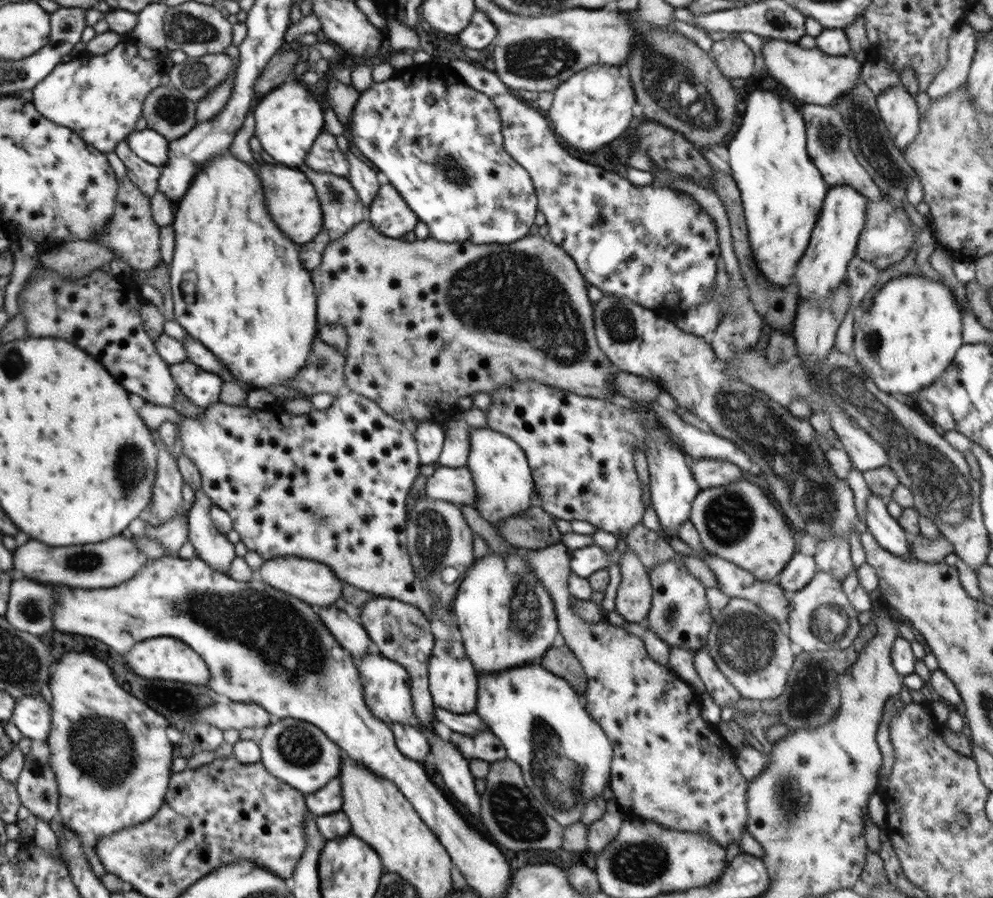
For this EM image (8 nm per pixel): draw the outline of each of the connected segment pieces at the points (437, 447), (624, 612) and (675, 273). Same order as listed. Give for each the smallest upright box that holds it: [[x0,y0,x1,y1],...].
[[412,421,445,464],[615,549,653,623],[462,65,721,310]]

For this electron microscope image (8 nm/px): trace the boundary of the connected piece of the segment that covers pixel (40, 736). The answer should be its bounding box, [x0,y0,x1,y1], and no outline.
[10,695,51,741]

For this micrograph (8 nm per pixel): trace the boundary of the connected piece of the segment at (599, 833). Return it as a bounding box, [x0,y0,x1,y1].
[587,800,627,856]

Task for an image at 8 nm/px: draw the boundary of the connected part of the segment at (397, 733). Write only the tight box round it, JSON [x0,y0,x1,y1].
[390,724,431,762]

